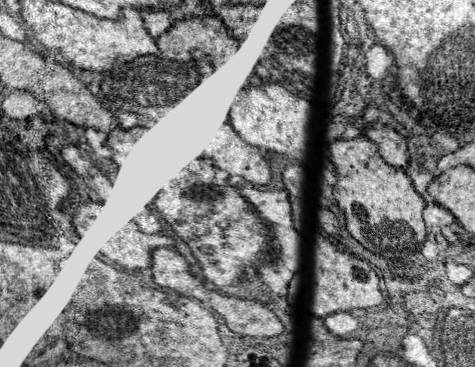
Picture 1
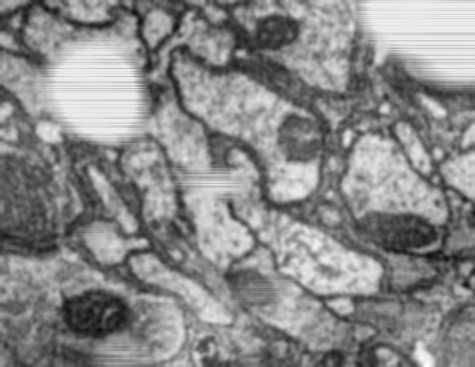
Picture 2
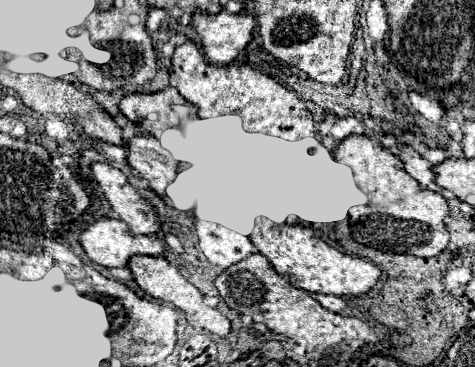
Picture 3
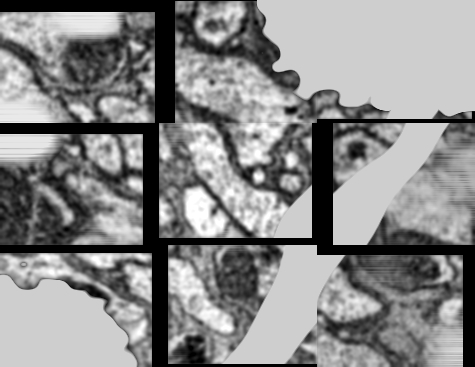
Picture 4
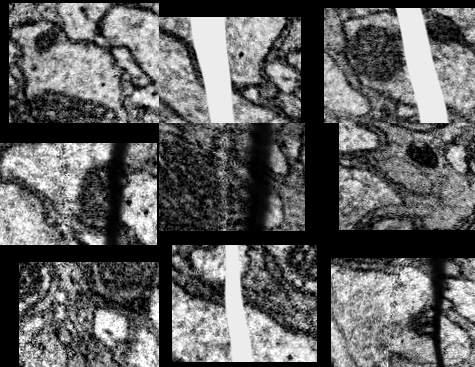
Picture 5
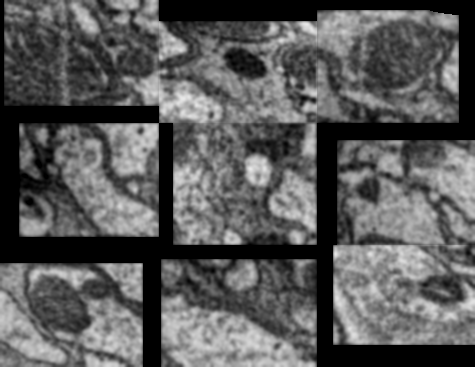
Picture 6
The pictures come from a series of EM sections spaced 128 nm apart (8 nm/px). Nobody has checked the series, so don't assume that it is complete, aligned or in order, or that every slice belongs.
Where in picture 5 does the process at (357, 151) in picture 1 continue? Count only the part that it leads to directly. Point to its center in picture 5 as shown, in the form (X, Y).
(71, 87)

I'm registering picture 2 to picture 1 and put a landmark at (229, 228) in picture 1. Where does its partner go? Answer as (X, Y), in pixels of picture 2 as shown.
(183, 223)

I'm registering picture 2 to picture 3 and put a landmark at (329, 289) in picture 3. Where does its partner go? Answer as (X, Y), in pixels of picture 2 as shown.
(332, 287)

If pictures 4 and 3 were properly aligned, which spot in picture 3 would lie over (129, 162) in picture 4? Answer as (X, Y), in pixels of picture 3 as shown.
(173, 169)

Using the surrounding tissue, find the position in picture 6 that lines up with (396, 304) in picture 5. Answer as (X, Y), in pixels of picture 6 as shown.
(397, 268)

